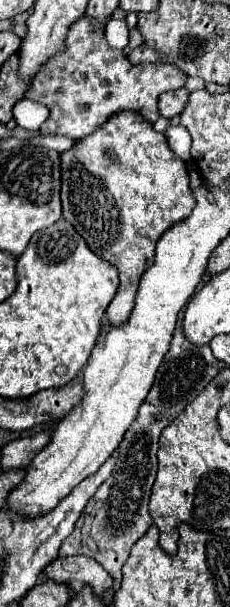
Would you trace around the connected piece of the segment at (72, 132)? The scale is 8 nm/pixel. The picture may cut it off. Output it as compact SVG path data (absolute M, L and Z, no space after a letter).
M87 16L81 22L75 22L67 34L65 50L51 58L29 88L29 100L45 104L51 112L49 120L41 126L41 136L63 134L75 140L85 138L89 132L103 126L113 114L131 110L141 114L147 122L159 118L157 98L167 90L183 88L187 76L169 62L157 64L139 64L133 66L123 50L115 50L105 42L97 24L87 22Z

